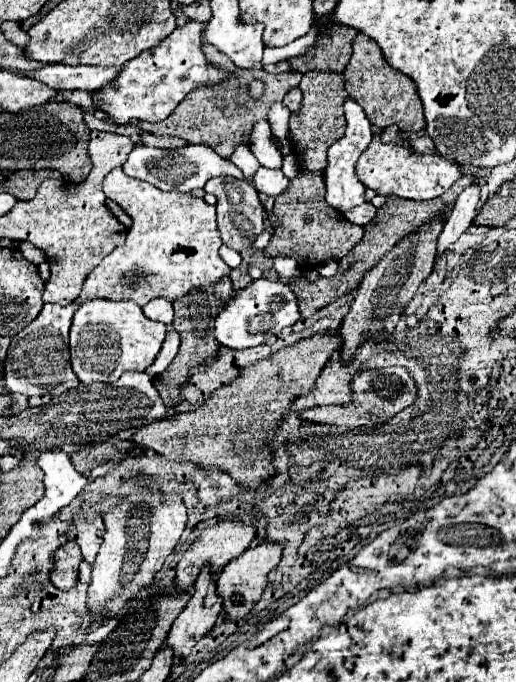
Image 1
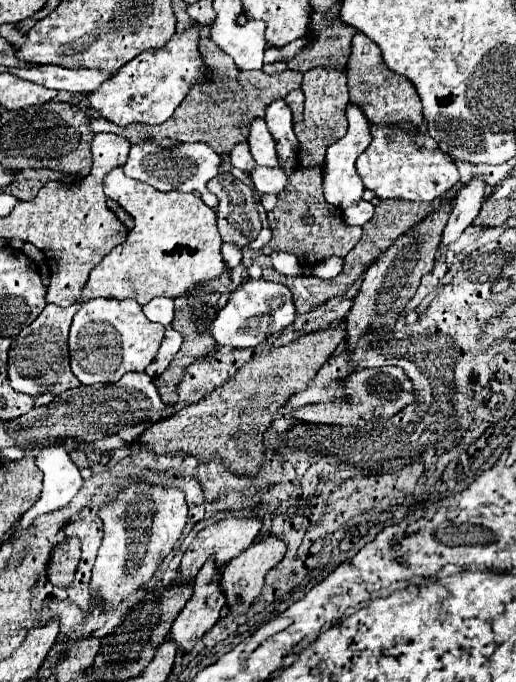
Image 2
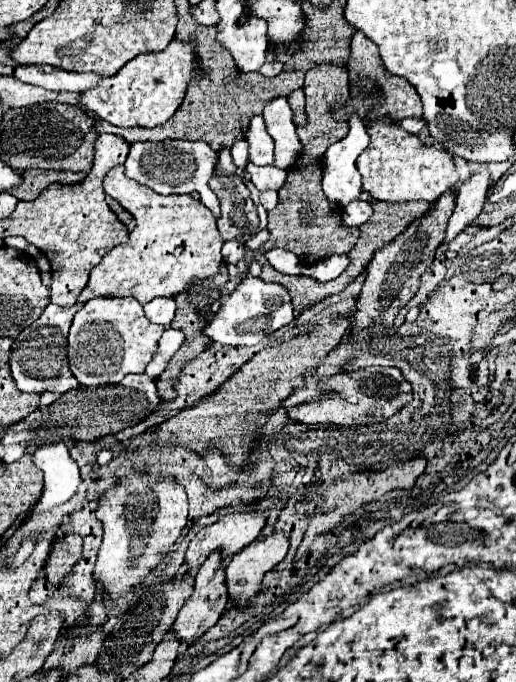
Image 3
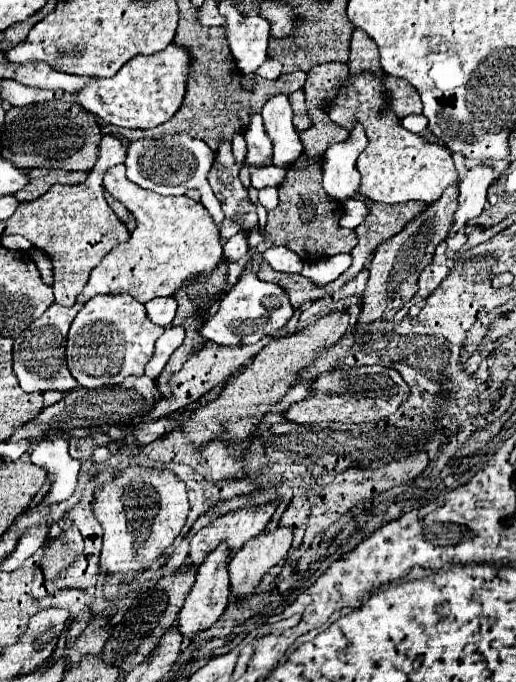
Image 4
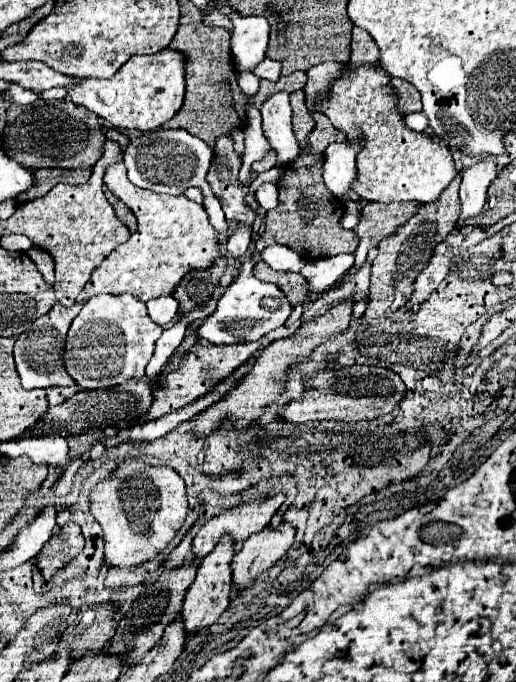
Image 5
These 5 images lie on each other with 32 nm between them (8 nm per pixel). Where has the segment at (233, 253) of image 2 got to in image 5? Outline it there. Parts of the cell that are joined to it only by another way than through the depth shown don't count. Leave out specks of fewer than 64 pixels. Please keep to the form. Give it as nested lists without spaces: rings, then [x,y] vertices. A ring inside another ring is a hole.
[[[238,230],[228,240],[228,252],[232,258],[242,258],[250,246],[250,234],[246,230]]]

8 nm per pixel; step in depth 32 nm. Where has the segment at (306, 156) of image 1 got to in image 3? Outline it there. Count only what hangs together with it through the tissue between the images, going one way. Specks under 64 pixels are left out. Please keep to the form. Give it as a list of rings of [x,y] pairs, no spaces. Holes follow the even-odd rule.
[[[320,64],[312,70],[306,72],[306,82],[304,82],[304,94],[306,94],[306,114],[308,114],[308,124],[304,128],[298,128],[298,138],[302,142],[302,156],[304,164],[320,162],[326,148],[346,136],[346,124],[334,118],[334,110],[344,106],[344,100],[348,100],[348,70],[346,66],[340,64]]]

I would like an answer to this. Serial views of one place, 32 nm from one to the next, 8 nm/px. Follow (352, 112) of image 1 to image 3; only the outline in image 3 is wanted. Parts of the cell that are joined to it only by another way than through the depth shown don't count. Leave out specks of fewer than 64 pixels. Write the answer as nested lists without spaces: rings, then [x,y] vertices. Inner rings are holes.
[[[357,114],[350,116],[348,124],[349,132],[346,138],[332,144],[322,160],[324,194],[328,196],[328,200],[342,206],[352,200],[358,200],[362,192],[356,156],[360,156],[370,144],[370,138],[366,136],[366,126]]]

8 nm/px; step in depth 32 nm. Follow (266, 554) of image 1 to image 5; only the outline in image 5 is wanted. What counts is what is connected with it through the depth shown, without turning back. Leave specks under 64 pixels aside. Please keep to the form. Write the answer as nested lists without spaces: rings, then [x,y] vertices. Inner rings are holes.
[[[282,522],[276,528],[264,528],[248,536],[232,560],[232,580],[238,590],[252,584],[258,574],[274,566],[292,546],[296,530]]]

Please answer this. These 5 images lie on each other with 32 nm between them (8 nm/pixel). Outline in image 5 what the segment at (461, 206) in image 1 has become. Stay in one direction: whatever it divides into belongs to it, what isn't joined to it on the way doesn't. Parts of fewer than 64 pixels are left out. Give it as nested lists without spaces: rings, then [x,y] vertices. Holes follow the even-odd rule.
[[[482,158],[464,170],[460,184],[462,210],[460,210],[458,228],[464,224],[466,218],[480,214],[480,210],[486,204],[486,190],[496,176],[498,176],[498,166],[494,158]]]

